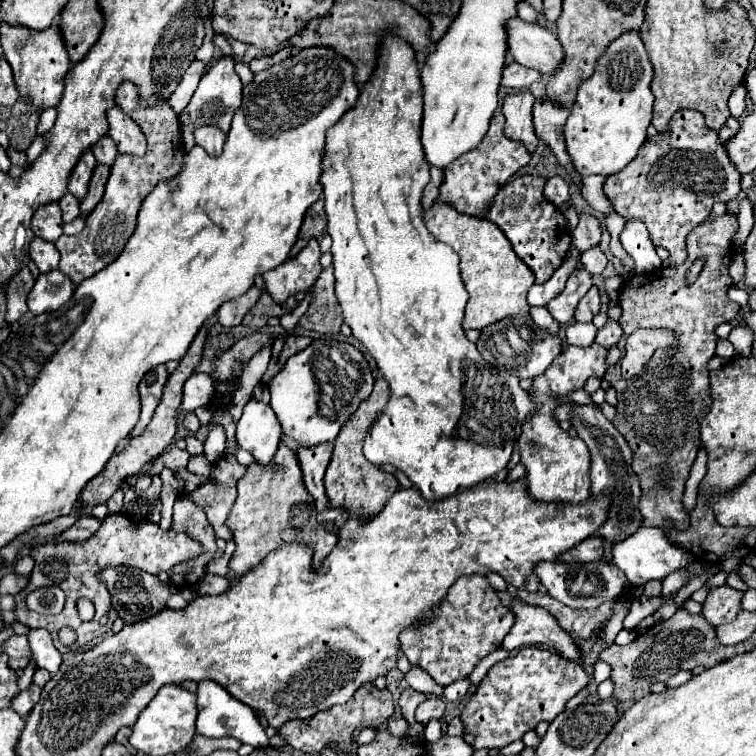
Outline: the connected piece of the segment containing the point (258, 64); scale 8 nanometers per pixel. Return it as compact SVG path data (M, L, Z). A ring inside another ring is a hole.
M283 49L283 51L275 53L275 55L265 55L265 57L255 57L255 59L253 59L251 63L249 63L249 67L251 67L251 71L253 71L253 73L259 73L259 71L263 71L263 69L271 67L273 63L277 63L277 61L285 59L287 55L291 55L291 51L289 51L289 49Z

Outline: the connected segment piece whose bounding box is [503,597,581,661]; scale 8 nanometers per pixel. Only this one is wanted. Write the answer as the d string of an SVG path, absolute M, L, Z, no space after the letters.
M517 597L511 599L515 625L511 627L509 635L503 641L503 649L513 651L515 647L523 645L549 645L557 649L563 657L571 661L579 661L581 653L575 641L559 627L557 619L543 607L521 603Z

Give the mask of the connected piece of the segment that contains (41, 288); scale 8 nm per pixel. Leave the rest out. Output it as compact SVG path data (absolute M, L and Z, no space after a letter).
M55 269L49 273L41 273L37 277L35 287L29 293L27 305L33 315L57 311L71 299L73 293L75 293L73 281L65 273Z

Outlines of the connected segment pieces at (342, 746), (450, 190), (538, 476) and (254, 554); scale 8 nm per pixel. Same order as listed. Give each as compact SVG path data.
M363 685L359 691L355 691L353 699L349 699L345 705L319 711L311 719L289 719L285 725L281 725L277 729L277 735L281 739L285 739L287 745L291 745L293 749L299 749L299 751L309 753L309 755L321 753L327 747L337 749L339 753L343 753L343 751L351 753L353 743L355 743L353 733L357 729L363 729L363 727L383 725L385 721L389 721L393 711L395 711L395 703L393 703L391 691L379 691L373 685Z
M497 109L491 127L479 147L471 149L463 159L451 163L445 167L445 179L443 185L439 187L439 201L451 205L459 213L475 215L475 217L485 217L491 205L495 203L497 191L523 167L529 163L529 151L521 141L511 141L503 135L503 113Z
M593 343L589 347L575 347L567 345L547 367L543 375L537 375L533 379L531 389L527 391L535 401L535 411L523 421L523 431L517 439L517 451L521 453L521 465L527 469L525 481L527 491L531 499L543 501L543 503L571 503L579 505L585 503L591 493L591 453L583 439L571 437L567 431L559 427L559 421L555 419L555 409L563 403L563 397L571 395L577 389L583 389L587 379L597 377L603 379L609 369L607 363L607 349L599 343Z
M281 441L271 465L251 463L247 473L237 481L237 501L227 517L227 525L233 529L237 551L229 563L229 569L241 577L253 569L267 553L285 543L303 543L315 547L315 567L321 565L327 553L337 543L333 523L317 521L317 507L313 497L305 489L303 471L295 451Z

